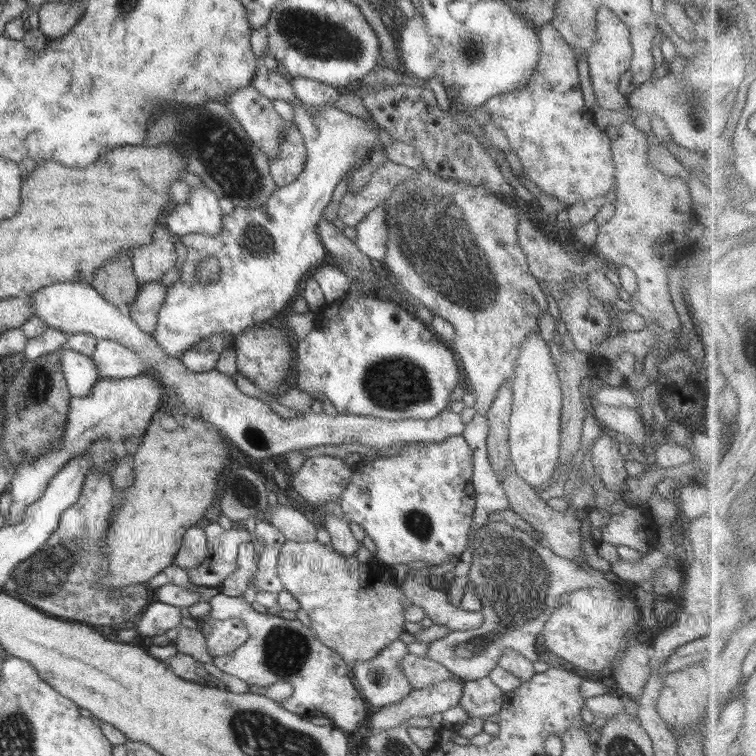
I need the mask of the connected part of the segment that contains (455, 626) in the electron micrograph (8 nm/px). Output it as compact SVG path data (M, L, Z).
M414 580L404 582L401 586L410 604L423 608L425 616L432 619L434 625L448 626L450 631L467 631L477 629L484 622L480 611L464 610L450 603L448 593L434 590L431 586L422 586Z

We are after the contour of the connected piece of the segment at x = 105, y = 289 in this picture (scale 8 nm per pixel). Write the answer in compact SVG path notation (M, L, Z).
M118 254L112 262L106 262L96 269L91 283L91 288L125 313L129 311L129 305L137 296L140 288L134 273L131 255L126 254Z

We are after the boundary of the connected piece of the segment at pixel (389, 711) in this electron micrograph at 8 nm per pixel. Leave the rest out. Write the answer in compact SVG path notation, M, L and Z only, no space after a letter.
M452 675L446 681L432 683L424 688L413 689L406 698L390 708L380 708L370 718L372 733L398 727L408 719L417 716L430 716L455 707L461 698L465 680Z

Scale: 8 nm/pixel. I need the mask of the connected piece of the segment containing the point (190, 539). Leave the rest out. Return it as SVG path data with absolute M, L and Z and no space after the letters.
M202 524L186 529L182 544L176 553L174 563L181 569L190 570L204 562L207 553L207 536Z

